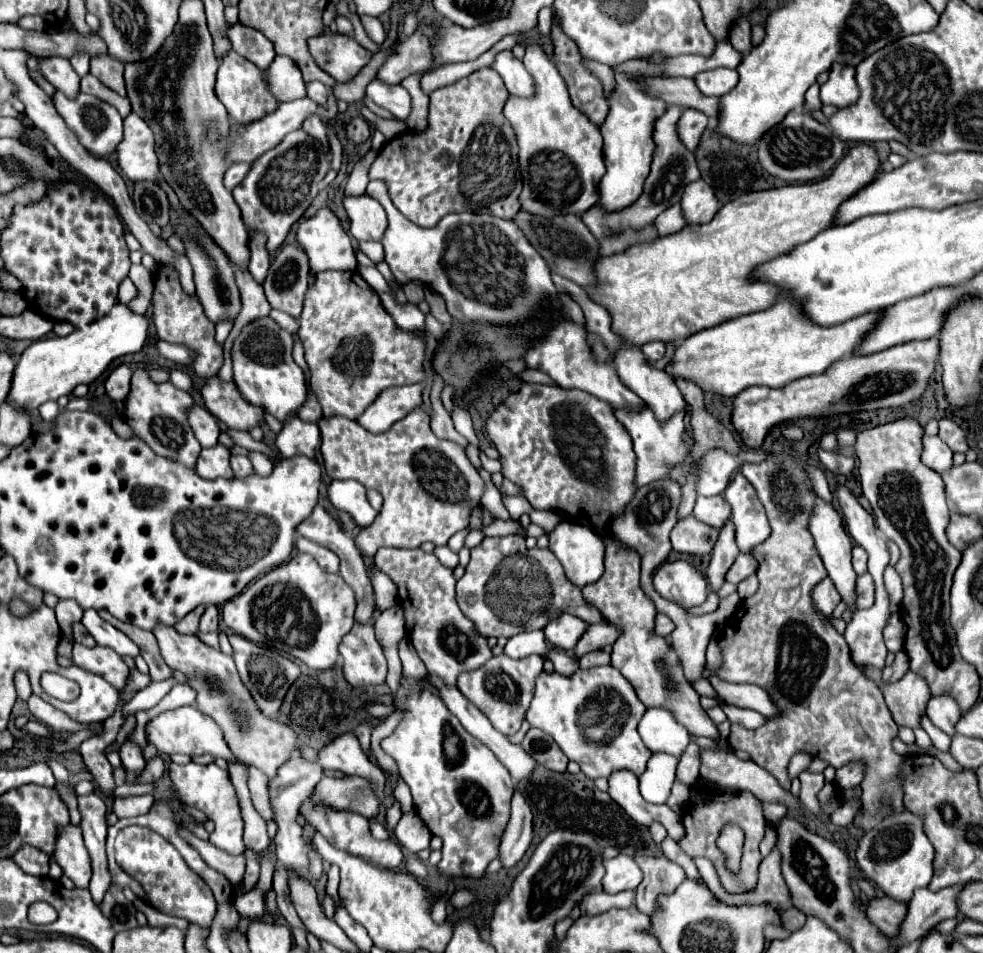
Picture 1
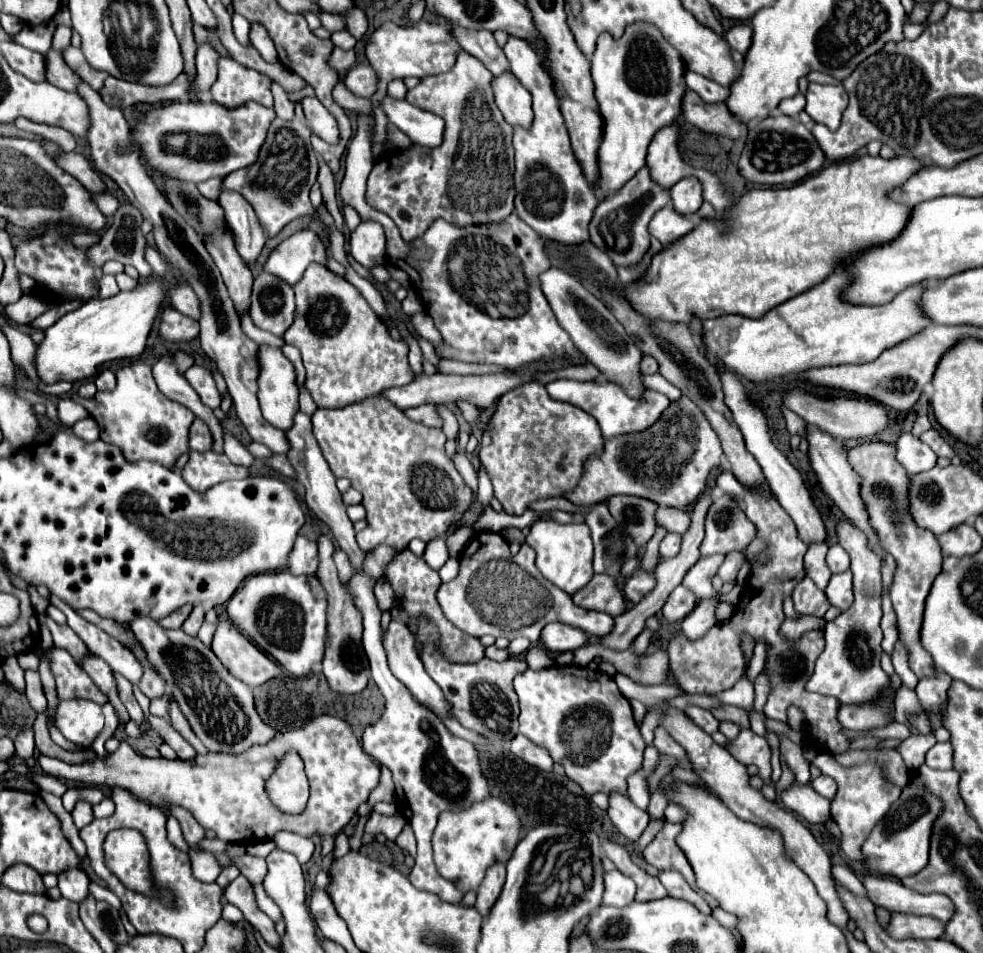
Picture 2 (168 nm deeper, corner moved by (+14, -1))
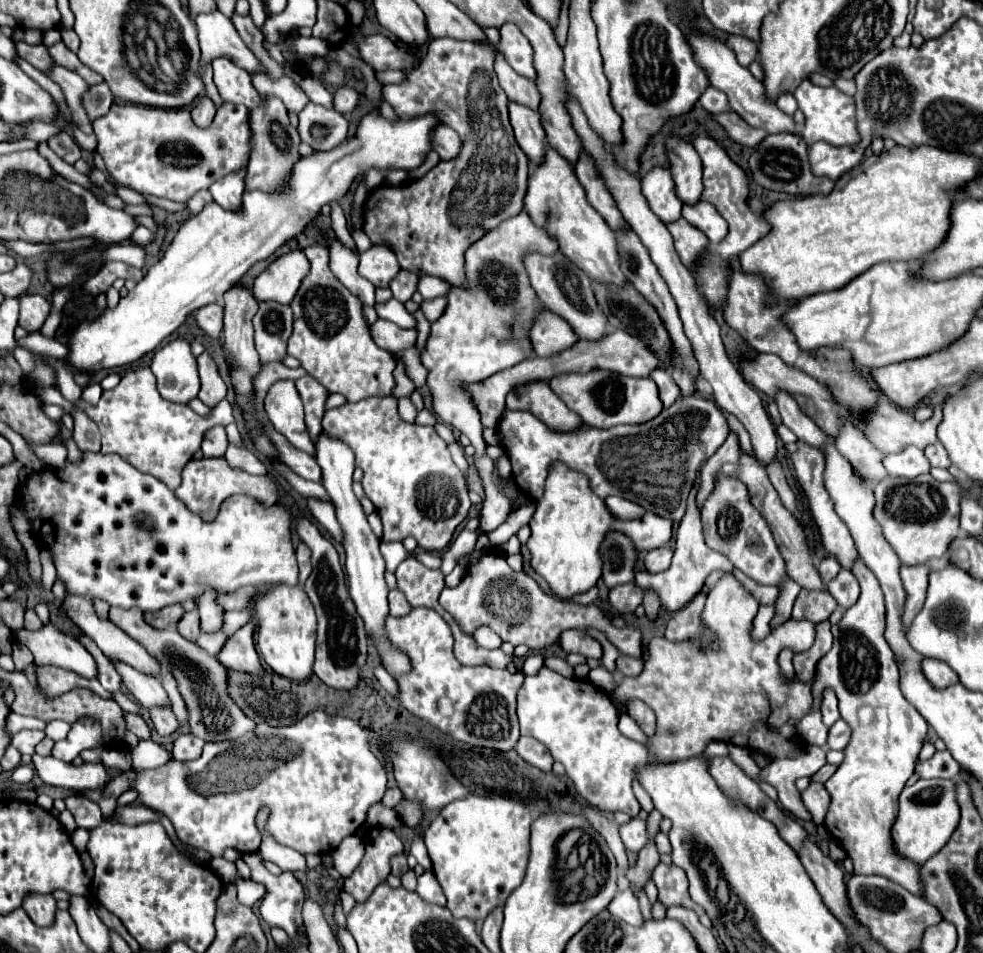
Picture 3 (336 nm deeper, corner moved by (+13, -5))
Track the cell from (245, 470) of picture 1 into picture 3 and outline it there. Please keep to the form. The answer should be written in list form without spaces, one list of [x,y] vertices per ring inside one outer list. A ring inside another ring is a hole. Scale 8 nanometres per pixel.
[[[174,339],[158,349],[152,357],[150,369],[158,381],[158,391],[166,401],[188,403],[198,395],[198,365],[188,341]]]

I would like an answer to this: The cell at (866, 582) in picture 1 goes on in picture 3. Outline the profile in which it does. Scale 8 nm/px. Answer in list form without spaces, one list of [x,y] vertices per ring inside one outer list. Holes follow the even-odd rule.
[[[840,569],[840,573],[832,581],[828,581],[826,587],[842,609],[850,609],[856,603],[858,593],[860,593],[858,581],[852,575],[852,571],[848,571],[848,569]]]

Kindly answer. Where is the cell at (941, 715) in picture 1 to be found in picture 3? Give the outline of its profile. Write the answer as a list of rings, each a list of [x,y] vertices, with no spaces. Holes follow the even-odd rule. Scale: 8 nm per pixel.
[[[924,659],[922,669],[924,669],[926,679],[928,679],[934,687],[938,687],[938,689],[946,689],[946,687],[958,683],[958,675],[956,675],[954,669],[950,669],[950,665],[946,665],[944,661]]]

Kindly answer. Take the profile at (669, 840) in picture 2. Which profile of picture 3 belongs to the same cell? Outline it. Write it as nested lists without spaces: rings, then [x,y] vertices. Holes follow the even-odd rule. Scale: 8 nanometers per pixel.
[[[660,863],[654,869],[652,881],[658,887],[658,901],[666,909],[672,907],[672,905],[682,905],[686,909],[692,909],[698,915],[698,919],[702,921],[702,925],[706,925],[708,929],[712,927],[712,923],[710,923],[708,915],[702,911],[702,907],[696,903],[692,903],[692,899],[688,895],[688,879],[686,879],[686,873],[680,867],[676,867],[674,863],[672,865]]]

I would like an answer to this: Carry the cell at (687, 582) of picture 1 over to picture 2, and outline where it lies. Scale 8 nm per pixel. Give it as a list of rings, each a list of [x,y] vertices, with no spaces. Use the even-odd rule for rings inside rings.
[[[639,569],[635,575],[631,575],[625,583],[625,597],[629,597],[629,603],[639,603],[647,593],[653,591],[655,587],[655,575],[653,573],[647,573],[643,569]]]

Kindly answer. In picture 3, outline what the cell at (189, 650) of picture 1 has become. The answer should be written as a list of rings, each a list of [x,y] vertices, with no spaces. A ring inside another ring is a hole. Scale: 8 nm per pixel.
[[[110,607],[108,611],[108,619],[118,625],[124,633],[128,633],[130,637],[134,637],[138,643],[142,643],[150,655],[154,655],[160,663],[164,671],[170,671],[176,681],[178,681],[178,689],[188,705],[190,711],[190,727],[192,733],[196,737],[202,737],[204,741],[224,741],[224,739],[234,739],[240,737],[244,733],[248,733],[250,729],[254,729],[254,721],[248,719],[238,705],[228,697],[226,693],[226,669],[214,659],[210,657],[206,651],[202,651],[200,647],[196,647],[192,641],[186,641],[178,631],[166,629],[166,631],[158,631],[154,627],[150,627],[144,621],[144,615],[140,609],[122,609],[122,607]]]

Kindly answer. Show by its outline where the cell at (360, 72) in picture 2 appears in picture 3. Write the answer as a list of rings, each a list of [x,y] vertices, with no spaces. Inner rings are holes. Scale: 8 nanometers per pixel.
[[[340,87],[336,93],[334,93],[334,111],[346,115],[350,113],[358,103],[358,93],[350,87]]]

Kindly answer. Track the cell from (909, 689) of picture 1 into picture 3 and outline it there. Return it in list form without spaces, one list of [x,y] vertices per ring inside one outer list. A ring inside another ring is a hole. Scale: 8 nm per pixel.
[[[914,565],[914,567],[900,567],[900,575],[904,581],[904,589],[908,593],[906,599],[906,609],[904,609],[904,625],[910,627],[912,619],[916,617],[916,613],[922,609],[924,599],[926,599],[926,587],[928,587],[928,573],[930,567],[928,565]]]

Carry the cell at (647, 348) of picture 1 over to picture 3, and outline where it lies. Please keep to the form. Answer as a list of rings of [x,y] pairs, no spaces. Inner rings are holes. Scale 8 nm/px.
[[[656,369],[650,377],[654,379],[654,383],[660,389],[660,401],[664,403],[664,407],[670,407],[680,397],[680,389],[674,383],[672,375],[668,371],[664,371],[664,369]]]

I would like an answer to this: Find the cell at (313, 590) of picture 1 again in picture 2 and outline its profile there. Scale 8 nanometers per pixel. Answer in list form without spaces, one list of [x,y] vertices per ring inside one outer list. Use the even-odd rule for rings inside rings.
[[[281,569],[247,577],[247,585],[243,581],[231,601],[225,603],[225,613],[251,643],[297,677],[309,675],[313,665],[323,661],[327,601],[325,589],[321,589],[321,581],[315,575],[293,575]]]

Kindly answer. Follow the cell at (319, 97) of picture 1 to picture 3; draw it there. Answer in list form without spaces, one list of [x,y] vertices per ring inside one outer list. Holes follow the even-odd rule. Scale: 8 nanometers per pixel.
[[[308,103],[300,111],[300,137],[316,151],[330,151],[342,141],[346,141],[348,121],[344,115],[336,113],[334,109],[326,109],[316,103]]]

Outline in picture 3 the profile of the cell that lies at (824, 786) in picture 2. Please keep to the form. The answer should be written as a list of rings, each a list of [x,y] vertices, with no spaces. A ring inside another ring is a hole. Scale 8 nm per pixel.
[[[812,781],[812,783],[808,785],[808,789],[804,789],[804,791],[800,793],[800,797],[802,797],[804,807],[806,807],[808,813],[812,815],[812,821],[814,821],[816,825],[822,825],[822,823],[824,823],[824,817],[826,817],[826,811],[828,811],[828,805],[830,805],[830,795],[828,795],[828,791],[824,789],[824,785]]]

